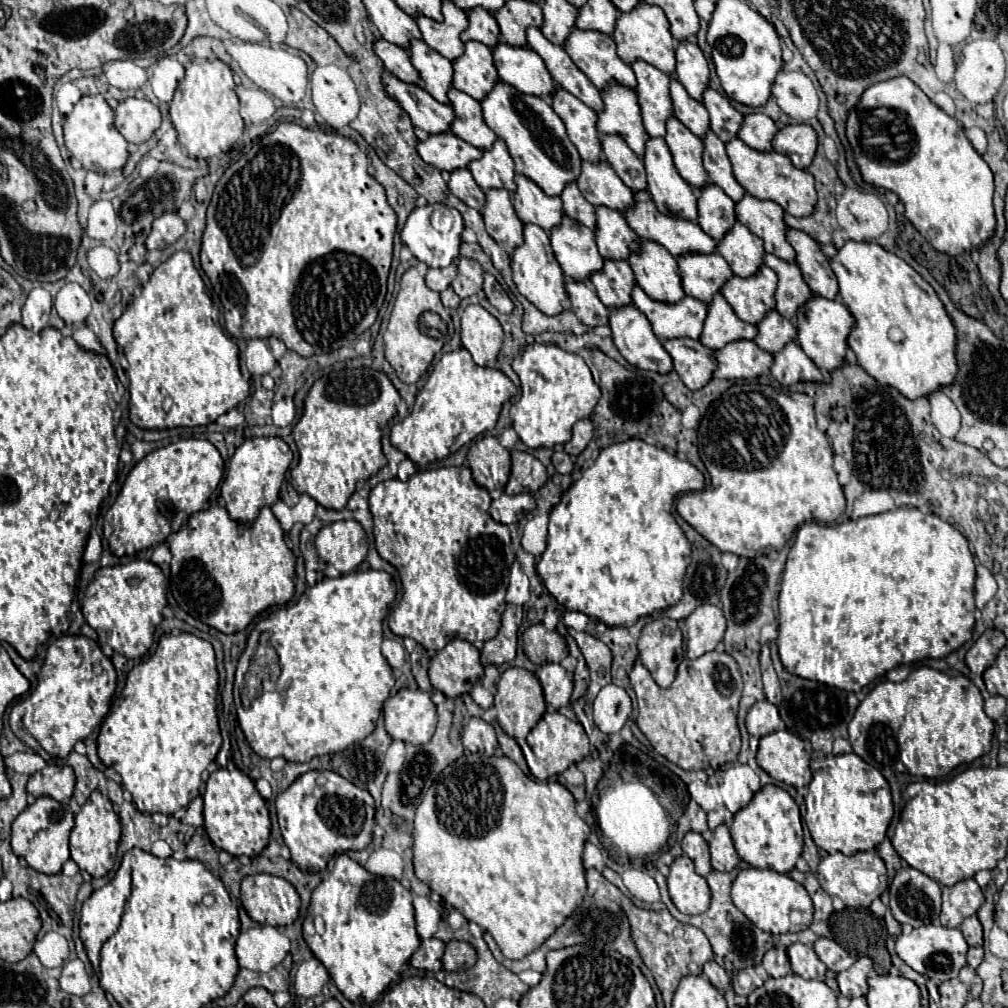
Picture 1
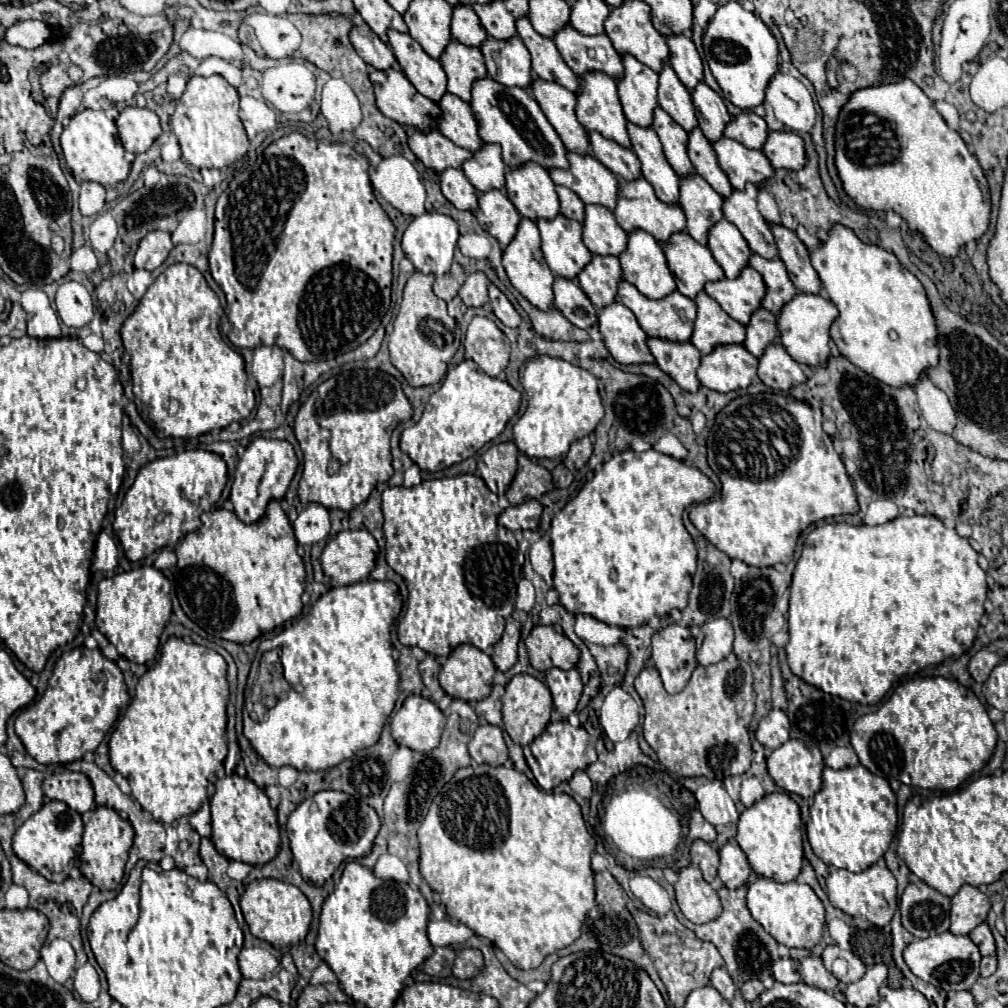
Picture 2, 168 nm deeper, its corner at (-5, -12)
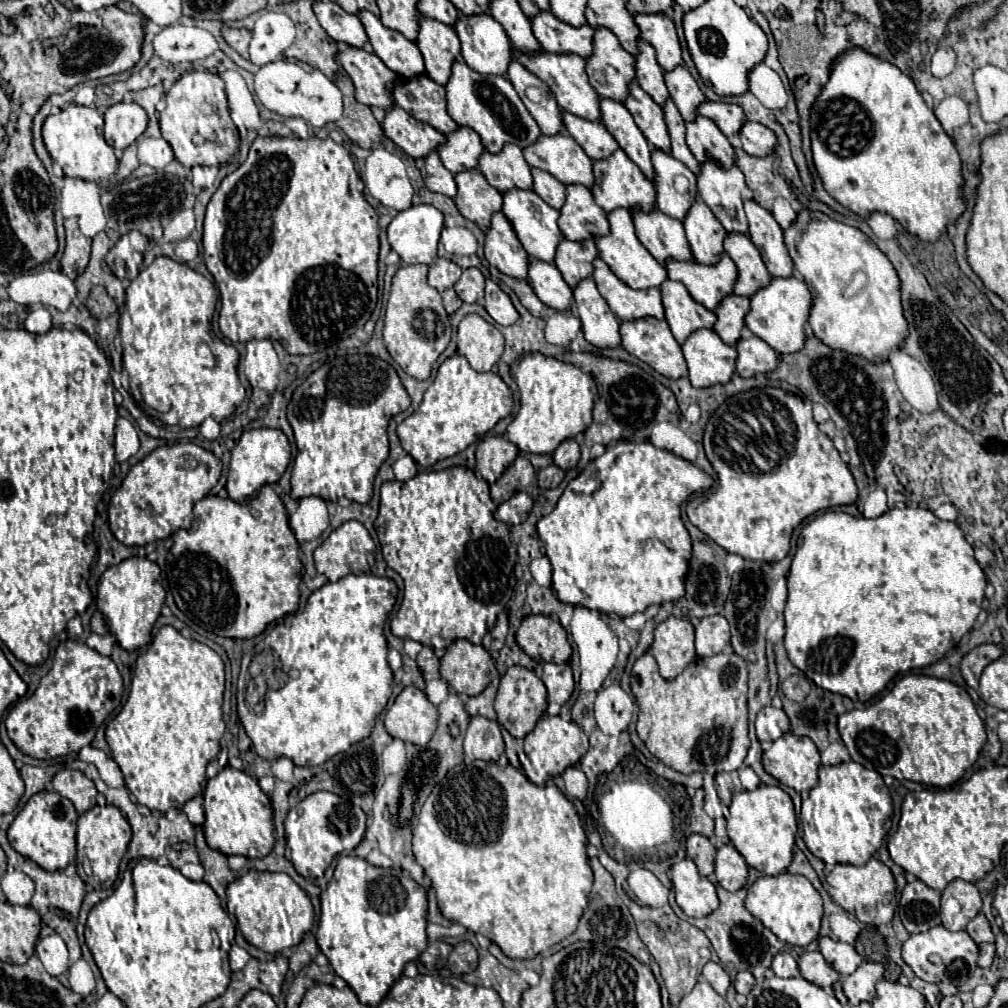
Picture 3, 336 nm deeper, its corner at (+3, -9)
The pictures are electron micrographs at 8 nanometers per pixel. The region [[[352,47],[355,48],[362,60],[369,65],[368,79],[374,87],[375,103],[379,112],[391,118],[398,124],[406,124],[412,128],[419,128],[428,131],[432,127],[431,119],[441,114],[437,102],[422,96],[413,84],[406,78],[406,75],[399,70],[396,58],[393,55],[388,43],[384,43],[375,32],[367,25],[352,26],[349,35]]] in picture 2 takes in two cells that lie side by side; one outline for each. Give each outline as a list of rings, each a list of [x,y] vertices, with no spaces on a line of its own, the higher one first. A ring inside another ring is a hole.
[[[367,25],[352,26],[349,35],[352,47],[370,68],[387,70],[398,68],[396,58],[388,43],[384,43]]]
[[[370,68],[368,79],[374,87],[378,111],[398,124],[406,124],[412,128],[428,131],[432,127],[431,119],[441,114],[437,102],[429,100],[427,96],[422,96],[399,68],[387,68],[387,70]]]

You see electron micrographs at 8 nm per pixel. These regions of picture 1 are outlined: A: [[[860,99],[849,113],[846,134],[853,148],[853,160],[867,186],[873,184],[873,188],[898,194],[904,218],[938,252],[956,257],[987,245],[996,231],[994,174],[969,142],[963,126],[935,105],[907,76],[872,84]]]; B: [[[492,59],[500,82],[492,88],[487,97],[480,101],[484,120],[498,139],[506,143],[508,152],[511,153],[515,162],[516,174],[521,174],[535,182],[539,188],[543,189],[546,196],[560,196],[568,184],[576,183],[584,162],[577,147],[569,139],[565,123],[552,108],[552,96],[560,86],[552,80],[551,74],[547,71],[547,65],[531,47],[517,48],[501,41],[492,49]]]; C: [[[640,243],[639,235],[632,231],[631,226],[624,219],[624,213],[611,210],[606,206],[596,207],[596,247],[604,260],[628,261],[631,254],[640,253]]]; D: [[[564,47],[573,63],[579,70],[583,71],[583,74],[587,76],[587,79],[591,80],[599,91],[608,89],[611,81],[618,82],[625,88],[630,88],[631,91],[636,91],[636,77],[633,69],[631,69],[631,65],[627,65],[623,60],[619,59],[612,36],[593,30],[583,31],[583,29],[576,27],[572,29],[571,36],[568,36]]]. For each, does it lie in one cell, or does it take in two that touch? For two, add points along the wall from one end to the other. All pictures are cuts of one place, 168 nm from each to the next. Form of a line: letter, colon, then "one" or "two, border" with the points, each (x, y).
A: one
B: two, border (500, 81), (511, 84), (524, 93), (539, 95), (550, 100)
C: one
D: one

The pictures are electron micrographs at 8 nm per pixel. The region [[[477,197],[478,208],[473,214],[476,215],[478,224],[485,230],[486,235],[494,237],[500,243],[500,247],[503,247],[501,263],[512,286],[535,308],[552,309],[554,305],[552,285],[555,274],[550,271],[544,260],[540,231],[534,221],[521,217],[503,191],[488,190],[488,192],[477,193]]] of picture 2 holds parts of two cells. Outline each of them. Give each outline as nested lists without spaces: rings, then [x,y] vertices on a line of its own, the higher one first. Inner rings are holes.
[[[488,190],[477,193],[477,197],[478,208],[473,214],[476,215],[478,224],[486,235],[494,237],[500,243],[500,247],[505,247],[516,235],[521,214],[503,191]]]
[[[521,217],[516,235],[514,235],[514,238],[508,245],[503,247],[501,263],[512,286],[521,296],[526,297],[530,304],[540,310],[553,308],[554,292],[552,291],[552,285],[555,274],[550,271],[546,260],[544,260],[543,252],[541,252],[540,231],[538,231],[534,221]]]

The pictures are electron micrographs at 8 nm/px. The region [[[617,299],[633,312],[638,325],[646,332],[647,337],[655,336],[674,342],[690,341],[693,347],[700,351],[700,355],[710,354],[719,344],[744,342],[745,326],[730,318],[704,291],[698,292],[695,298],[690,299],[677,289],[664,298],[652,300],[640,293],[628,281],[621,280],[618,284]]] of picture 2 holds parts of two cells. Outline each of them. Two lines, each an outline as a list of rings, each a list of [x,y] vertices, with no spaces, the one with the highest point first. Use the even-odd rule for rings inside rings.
[[[621,280],[620,284],[618,284],[617,299],[625,307],[628,307],[629,311],[633,312],[638,325],[646,332],[647,337],[655,336],[665,340],[673,340],[674,342],[689,341],[694,327],[694,320],[696,319],[696,305],[693,299],[687,298],[678,289],[668,294],[668,296],[664,296],[664,298],[652,300],[640,293],[628,281]]]
[[[698,292],[693,301],[697,312],[689,341],[700,355],[710,354],[719,344],[744,342],[745,326],[730,318],[706,292]]]

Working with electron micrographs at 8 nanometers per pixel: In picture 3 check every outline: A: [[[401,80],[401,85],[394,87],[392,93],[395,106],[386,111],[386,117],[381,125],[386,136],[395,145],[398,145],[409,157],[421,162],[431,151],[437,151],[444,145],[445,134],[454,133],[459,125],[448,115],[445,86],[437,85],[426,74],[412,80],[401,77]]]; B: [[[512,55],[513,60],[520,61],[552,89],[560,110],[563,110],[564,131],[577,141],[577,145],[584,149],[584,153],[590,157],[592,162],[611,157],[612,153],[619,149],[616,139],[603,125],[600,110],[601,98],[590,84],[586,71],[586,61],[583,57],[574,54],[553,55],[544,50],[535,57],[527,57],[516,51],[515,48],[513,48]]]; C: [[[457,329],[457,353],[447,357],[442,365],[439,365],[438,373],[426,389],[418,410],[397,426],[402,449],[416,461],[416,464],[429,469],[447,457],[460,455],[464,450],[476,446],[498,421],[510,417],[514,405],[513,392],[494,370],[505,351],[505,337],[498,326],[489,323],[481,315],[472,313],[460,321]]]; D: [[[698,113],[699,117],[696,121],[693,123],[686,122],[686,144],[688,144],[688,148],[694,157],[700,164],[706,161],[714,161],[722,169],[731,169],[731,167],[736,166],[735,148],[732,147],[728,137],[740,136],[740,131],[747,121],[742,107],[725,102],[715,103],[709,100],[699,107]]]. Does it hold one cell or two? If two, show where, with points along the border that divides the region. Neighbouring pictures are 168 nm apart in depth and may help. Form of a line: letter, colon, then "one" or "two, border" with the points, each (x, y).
A: two, border (395, 106), (400, 106), (416, 119), (427, 122), (444, 134)
B: two, border (563, 111), (566, 110), (582, 118), (601, 122)
C: two, border (456, 353), (461, 354), (477, 372), (493, 370)
D: two, border (699, 116), (705, 116), (727, 137)

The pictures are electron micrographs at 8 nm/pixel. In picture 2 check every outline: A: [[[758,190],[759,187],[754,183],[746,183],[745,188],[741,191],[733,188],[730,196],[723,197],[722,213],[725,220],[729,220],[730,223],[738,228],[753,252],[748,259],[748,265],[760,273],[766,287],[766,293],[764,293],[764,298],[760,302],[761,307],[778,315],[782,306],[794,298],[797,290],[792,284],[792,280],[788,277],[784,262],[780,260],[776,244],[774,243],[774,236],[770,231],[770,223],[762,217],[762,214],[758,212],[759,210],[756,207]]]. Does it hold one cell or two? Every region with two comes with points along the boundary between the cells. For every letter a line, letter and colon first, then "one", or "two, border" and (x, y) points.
A: two, border (753, 253), (755, 252), (769, 259), (774, 256), (778, 257)

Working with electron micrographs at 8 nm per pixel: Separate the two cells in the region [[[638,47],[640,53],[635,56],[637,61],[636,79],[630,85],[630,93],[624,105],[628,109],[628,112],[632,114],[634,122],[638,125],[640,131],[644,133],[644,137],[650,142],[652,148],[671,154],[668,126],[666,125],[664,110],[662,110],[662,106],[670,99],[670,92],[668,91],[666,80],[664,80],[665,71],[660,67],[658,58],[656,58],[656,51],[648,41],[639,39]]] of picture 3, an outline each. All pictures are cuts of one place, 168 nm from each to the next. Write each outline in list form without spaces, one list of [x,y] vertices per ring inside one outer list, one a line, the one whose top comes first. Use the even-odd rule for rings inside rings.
[[[639,39],[638,47],[640,53],[635,56],[637,61],[635,82],[657,105],[663,106],[670,99],[670,92],[664,80],[665,71],[660,67],[656,51],[648,41]]]
[[[637,82],[631,83],[624,105],[652,148],[671,154],[671,141],[662,106],[657,105]]]

